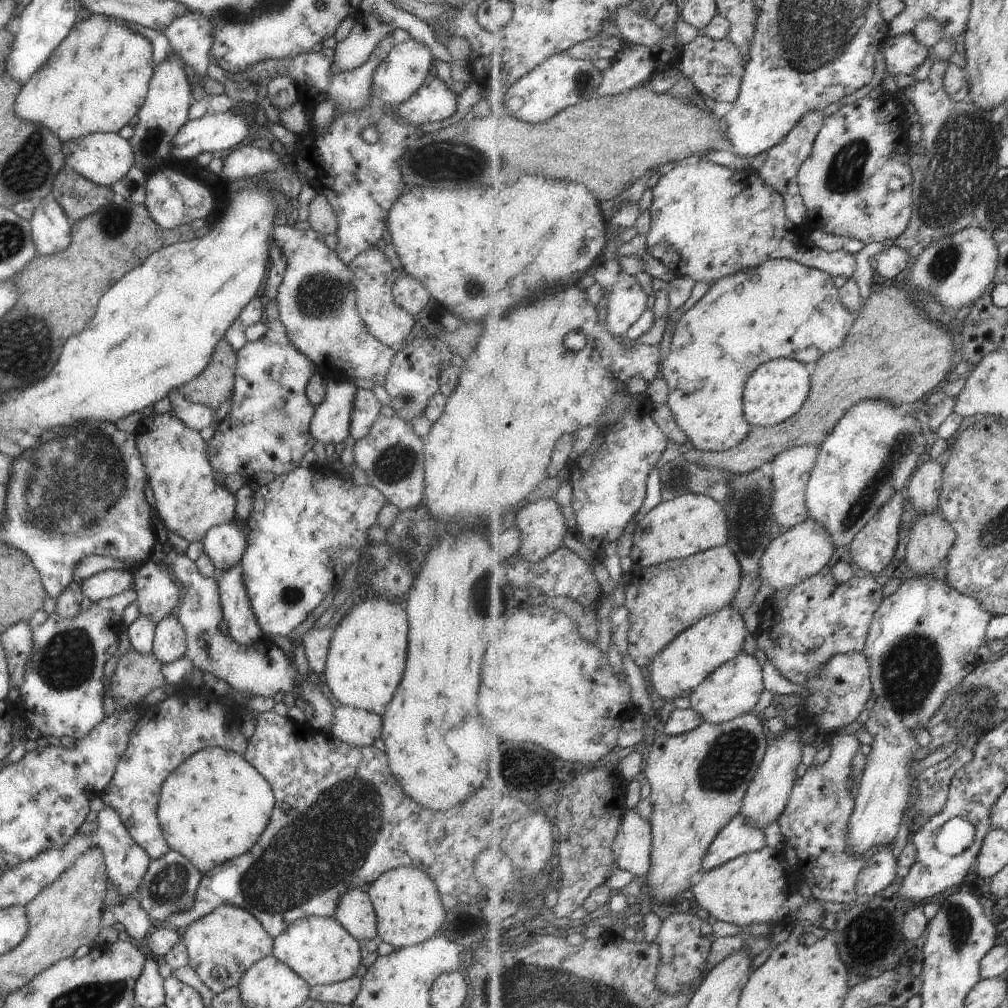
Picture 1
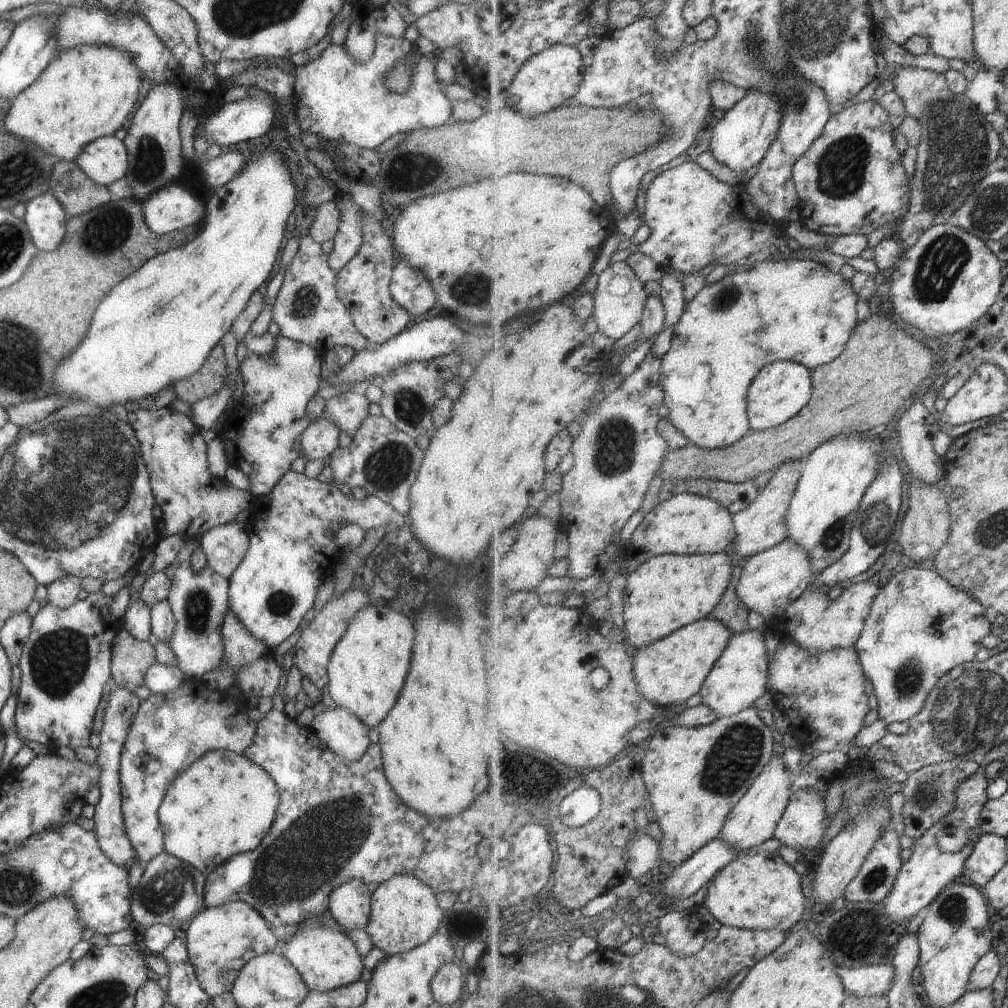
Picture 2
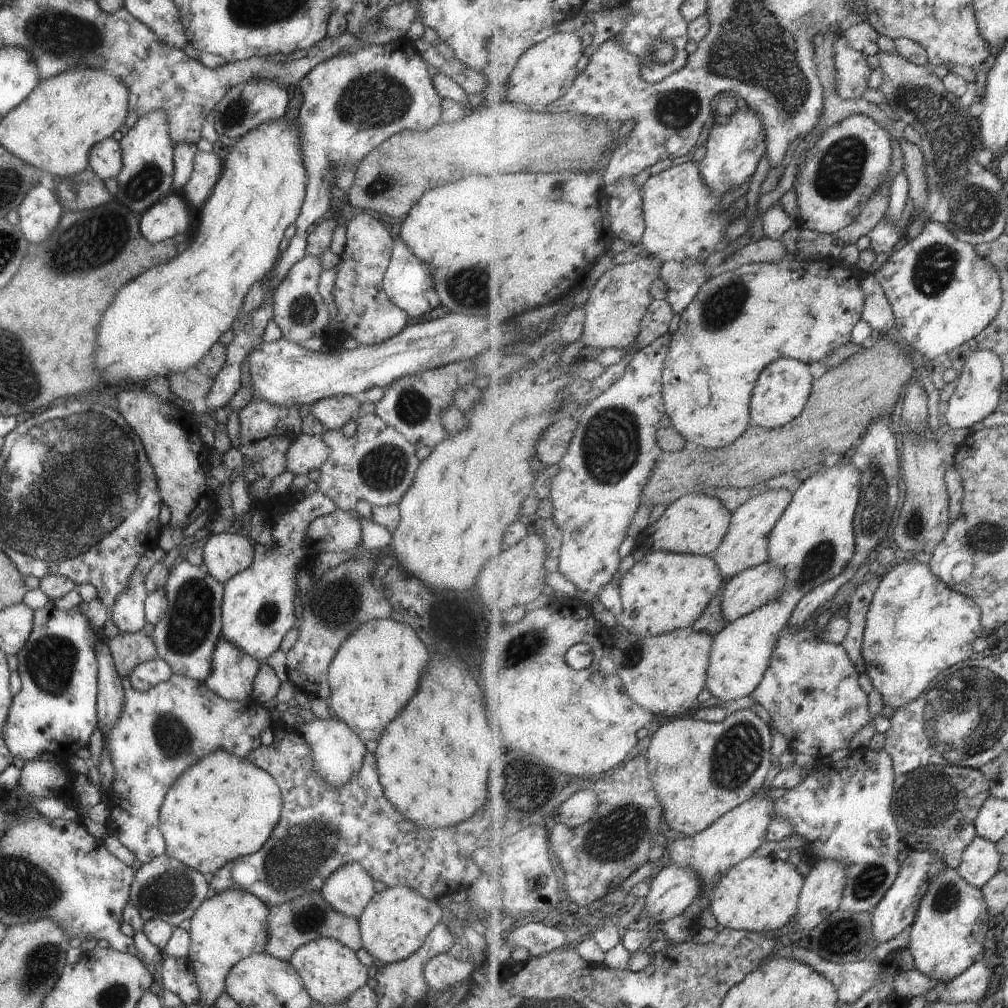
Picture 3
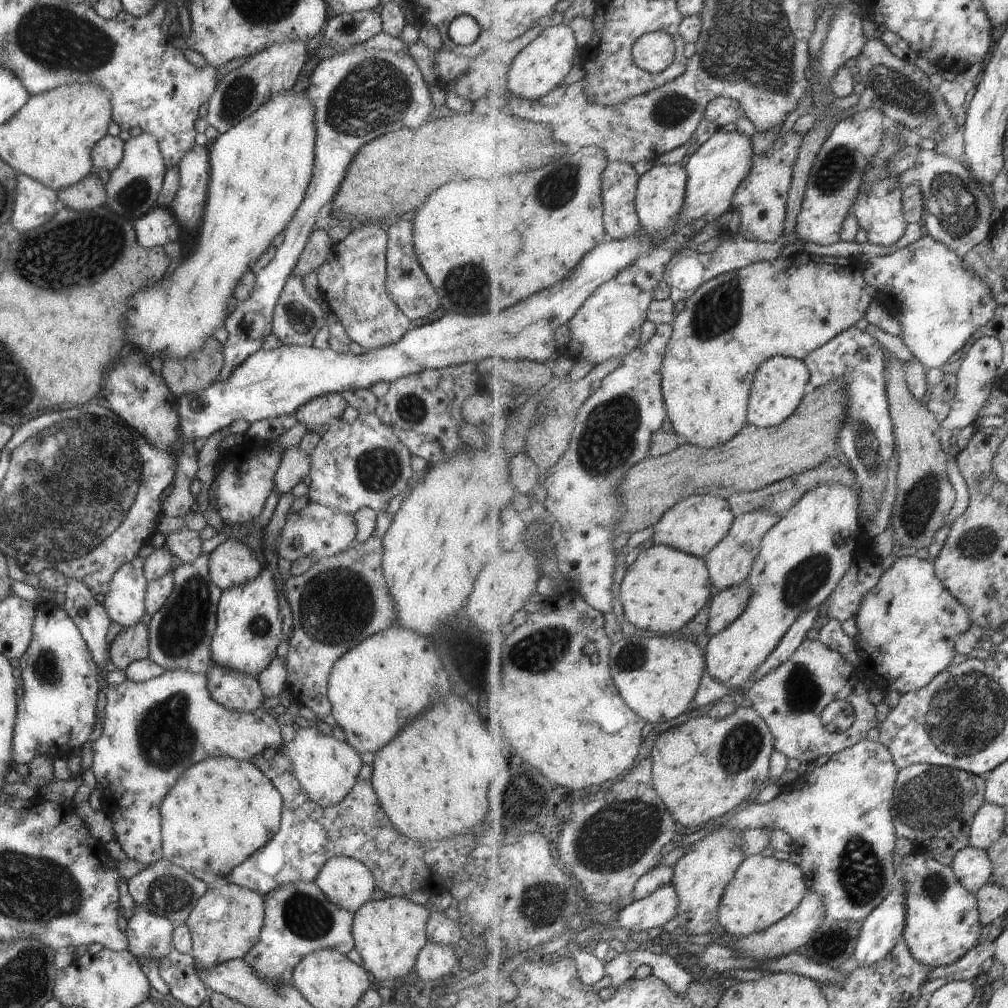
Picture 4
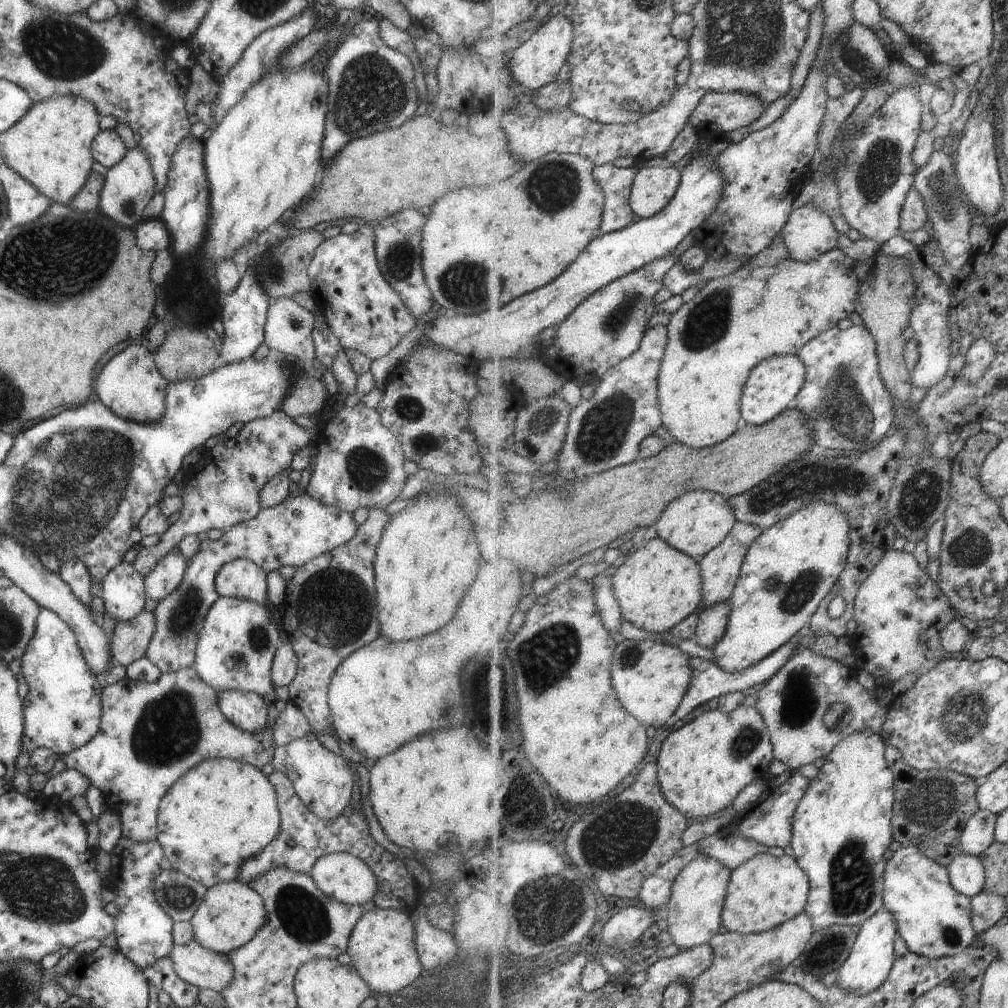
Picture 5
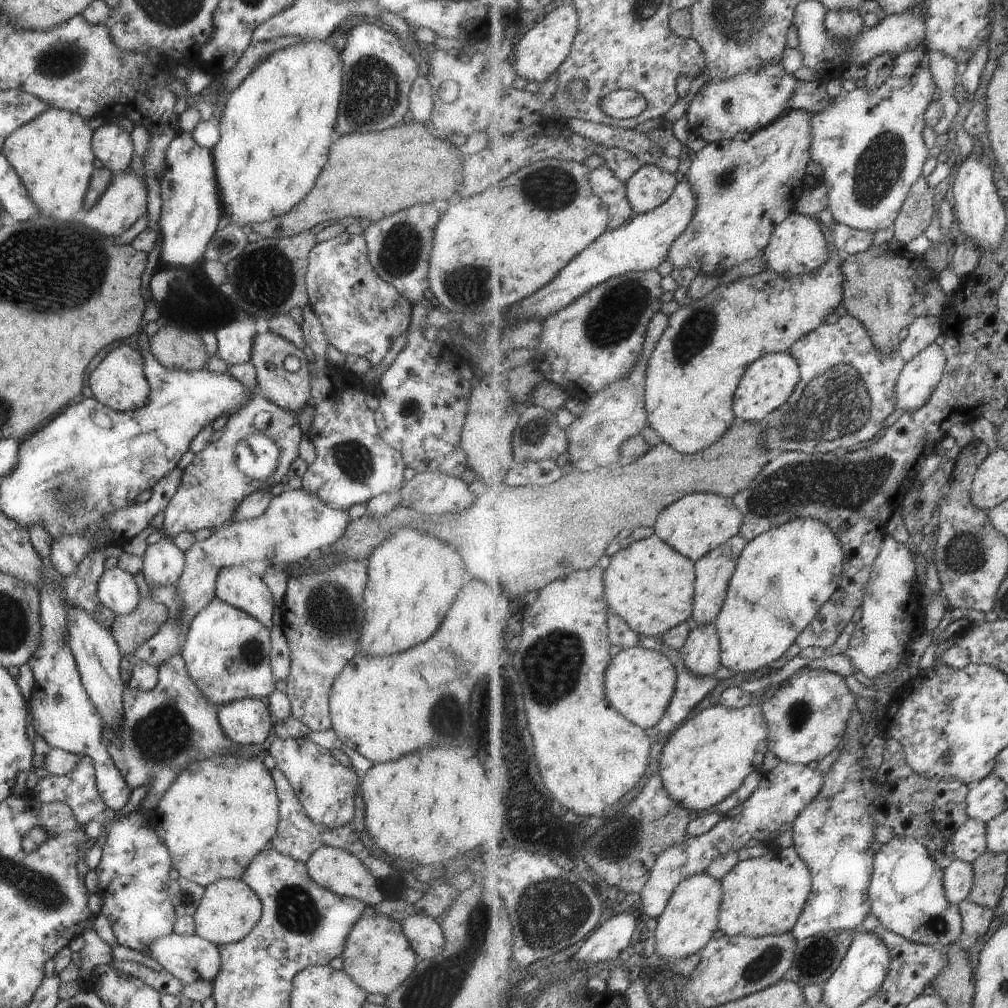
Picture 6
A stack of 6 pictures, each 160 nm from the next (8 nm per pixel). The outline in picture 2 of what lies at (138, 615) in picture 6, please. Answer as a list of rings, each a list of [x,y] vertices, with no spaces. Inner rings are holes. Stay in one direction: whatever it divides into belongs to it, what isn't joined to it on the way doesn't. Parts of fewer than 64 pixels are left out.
[[[125,629],[121,630],[110,644],[110,673],[111,684],[133,692],[144,684],[145,671],[155,662],[155,649],[147,641],[134,639]]]

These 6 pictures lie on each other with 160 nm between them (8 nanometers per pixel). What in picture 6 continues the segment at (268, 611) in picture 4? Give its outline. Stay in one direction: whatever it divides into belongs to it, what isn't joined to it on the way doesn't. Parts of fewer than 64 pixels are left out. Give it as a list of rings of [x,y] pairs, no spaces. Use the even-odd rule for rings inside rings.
[[[215,596],[190,622],[180,655],[190,680],[215,707],[247,697],[263,698],[274,690],[275,679],[270,669],[270,629]]]

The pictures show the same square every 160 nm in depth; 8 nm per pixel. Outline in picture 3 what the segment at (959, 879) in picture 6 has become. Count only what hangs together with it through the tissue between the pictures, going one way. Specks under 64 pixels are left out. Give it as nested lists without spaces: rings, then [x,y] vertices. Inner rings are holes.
[[[977,835],[975,840],[964,850],[958,871],[969,884],[982,889],[1001,868],[1001,851],[996,843]]]

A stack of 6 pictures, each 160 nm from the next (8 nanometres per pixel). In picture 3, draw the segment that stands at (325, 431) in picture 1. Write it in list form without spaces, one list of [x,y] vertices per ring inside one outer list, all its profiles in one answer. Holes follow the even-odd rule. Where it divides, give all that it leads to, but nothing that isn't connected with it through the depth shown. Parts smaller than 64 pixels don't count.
[[[299,433],[286,450],[286,470],[296,474],[307,474],[320,467],[330,448],[319,435]]]

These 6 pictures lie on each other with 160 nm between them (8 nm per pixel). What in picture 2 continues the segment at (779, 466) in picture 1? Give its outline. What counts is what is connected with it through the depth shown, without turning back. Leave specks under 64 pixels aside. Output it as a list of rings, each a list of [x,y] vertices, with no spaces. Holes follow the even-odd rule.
[[[790,460],[783,463],[769,479],[762,493],[750,505],[734,515],[737,542],[734,542],[730,553],[738,563],[744,563],[753,555],[776,547],[789,536],[787,515],[793,495],[800,482],[804,461]]]

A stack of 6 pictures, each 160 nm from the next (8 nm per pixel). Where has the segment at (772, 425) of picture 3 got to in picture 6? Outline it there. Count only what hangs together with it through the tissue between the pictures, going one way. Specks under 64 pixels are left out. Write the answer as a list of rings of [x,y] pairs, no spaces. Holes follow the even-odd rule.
[[[791,352],[771,353],[756,360],[749,366],[744,378],[741,379],[739,388],[736,390],[734,412],[737,418],[740,417],[747,423],[765,422],[770,414],[788,402],[793,392],[796,391],[796,386],[800,380],[800,364]]]

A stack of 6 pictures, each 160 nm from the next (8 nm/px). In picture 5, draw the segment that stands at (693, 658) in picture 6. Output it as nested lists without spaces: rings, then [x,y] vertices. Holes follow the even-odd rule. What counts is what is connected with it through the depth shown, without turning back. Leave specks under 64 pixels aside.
[[[729,602],[703,606],[700,609],[698,627],[694,634],[697,644],[713,650],[728,631],[731,611]]]

